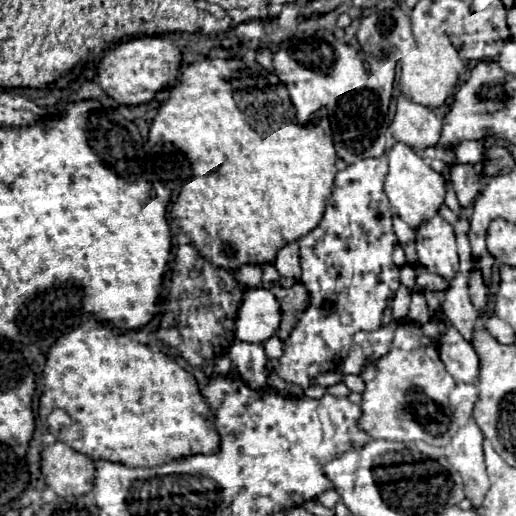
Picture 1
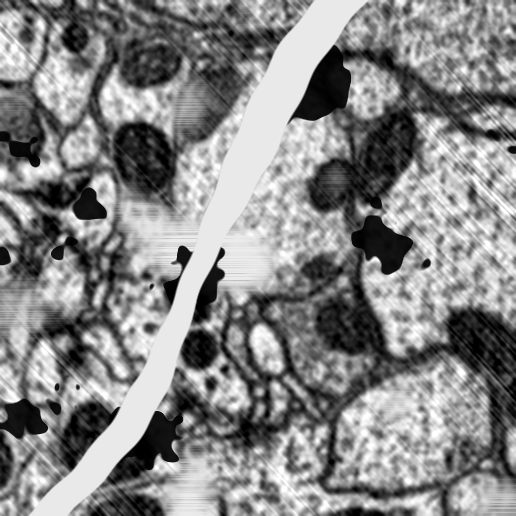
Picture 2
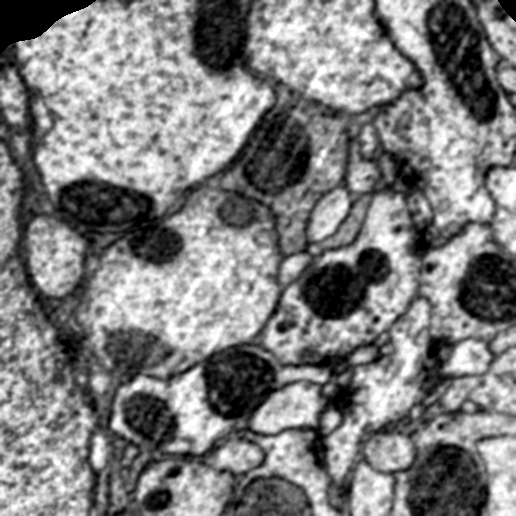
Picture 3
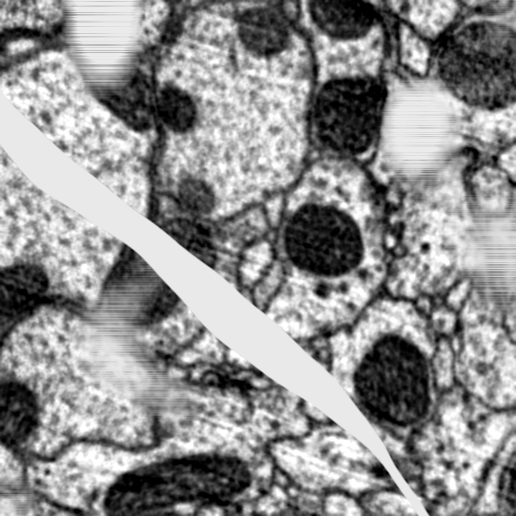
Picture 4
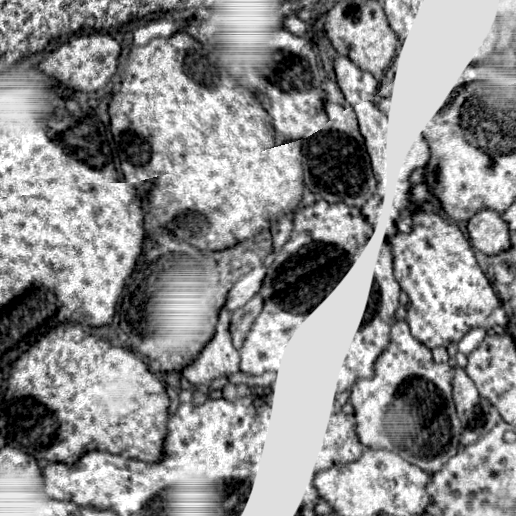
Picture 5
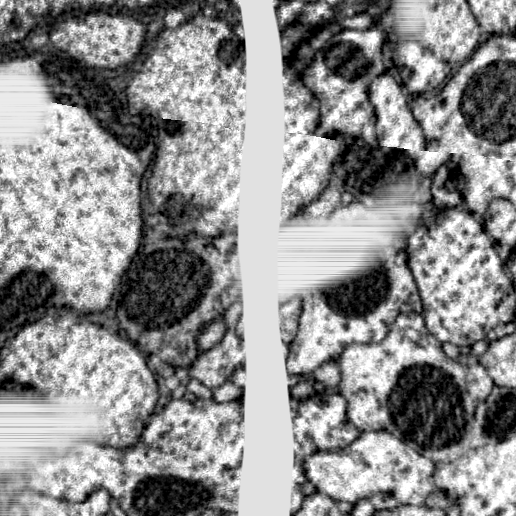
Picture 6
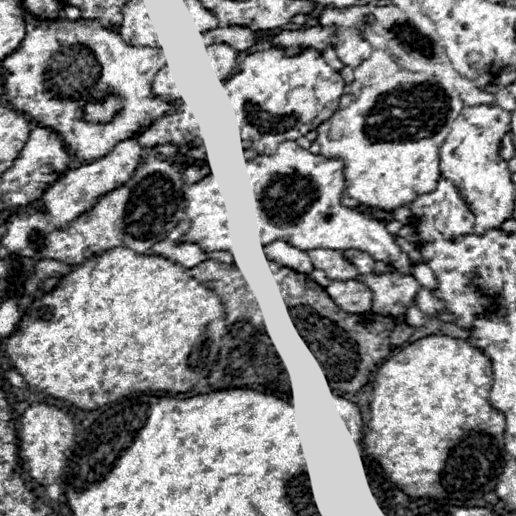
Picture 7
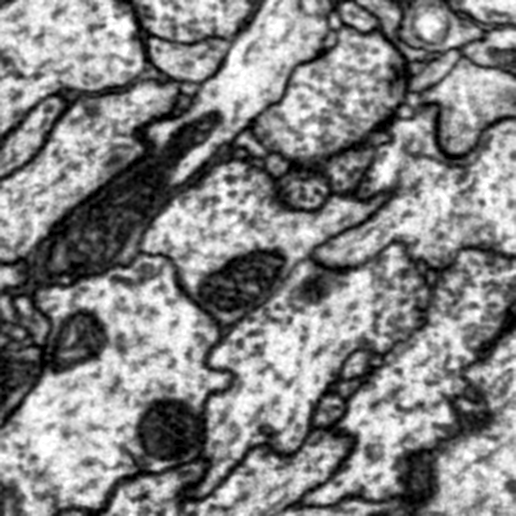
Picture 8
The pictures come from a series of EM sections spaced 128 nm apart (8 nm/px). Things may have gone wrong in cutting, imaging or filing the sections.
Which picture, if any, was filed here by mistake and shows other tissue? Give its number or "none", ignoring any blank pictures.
8

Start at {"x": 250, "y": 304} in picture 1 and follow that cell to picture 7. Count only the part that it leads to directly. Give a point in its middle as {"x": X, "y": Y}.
{"x": 282, "y": 251}

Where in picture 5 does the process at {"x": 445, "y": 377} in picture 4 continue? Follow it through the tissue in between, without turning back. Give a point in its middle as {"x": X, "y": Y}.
{"x": 465, "y": 394}

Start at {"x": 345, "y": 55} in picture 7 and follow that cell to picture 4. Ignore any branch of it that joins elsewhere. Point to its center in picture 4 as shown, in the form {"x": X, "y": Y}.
{"x": 483, "y": 359}

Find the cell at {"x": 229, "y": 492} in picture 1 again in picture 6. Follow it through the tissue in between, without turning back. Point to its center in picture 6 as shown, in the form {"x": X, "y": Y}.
{"x": 197, "y": 456}

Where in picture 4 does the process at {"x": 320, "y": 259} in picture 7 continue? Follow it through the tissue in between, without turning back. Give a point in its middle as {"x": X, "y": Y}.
{"x": 264, "y": 290}

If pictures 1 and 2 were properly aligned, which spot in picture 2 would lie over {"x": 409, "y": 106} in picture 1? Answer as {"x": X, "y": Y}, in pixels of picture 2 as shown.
{"x": 91, "y": 141}

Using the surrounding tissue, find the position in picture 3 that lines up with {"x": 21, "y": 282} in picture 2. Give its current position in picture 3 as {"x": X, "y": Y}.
{"x": 400, "y": 424}

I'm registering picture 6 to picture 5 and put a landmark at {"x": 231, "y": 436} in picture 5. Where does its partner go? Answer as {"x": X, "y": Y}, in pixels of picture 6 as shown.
{"x": 225, "y": 435}

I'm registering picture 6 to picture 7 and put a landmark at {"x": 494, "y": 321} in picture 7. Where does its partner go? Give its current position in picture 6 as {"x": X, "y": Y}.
{"x": 155, "y": 453}

